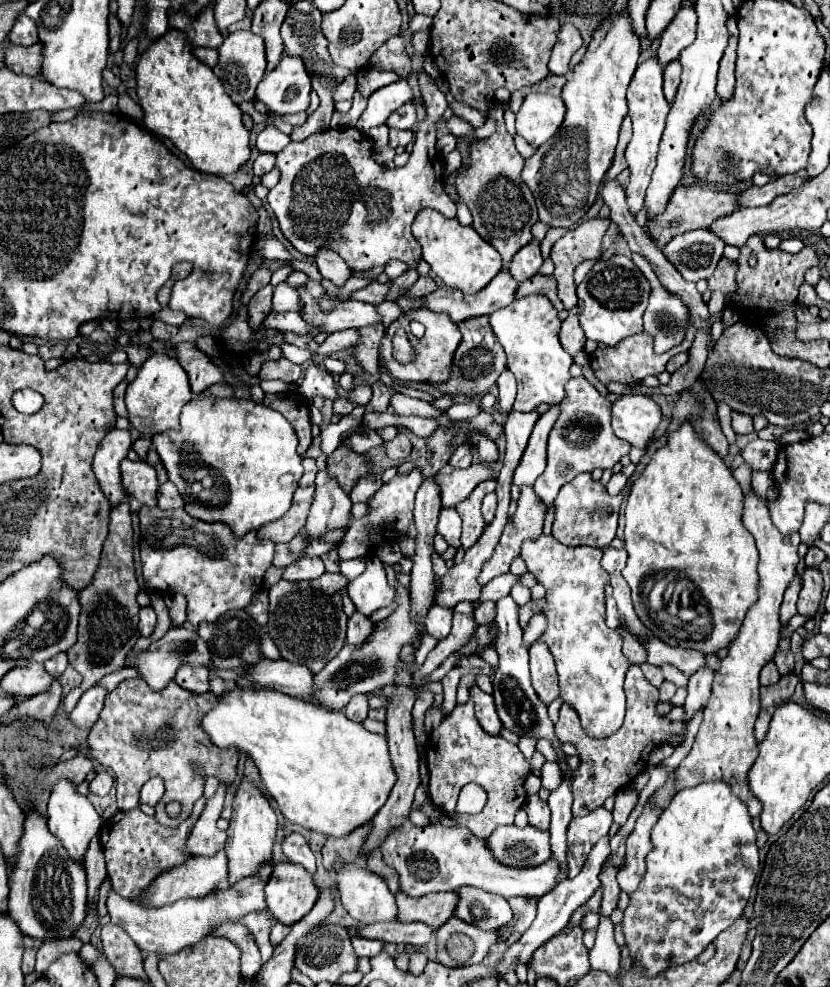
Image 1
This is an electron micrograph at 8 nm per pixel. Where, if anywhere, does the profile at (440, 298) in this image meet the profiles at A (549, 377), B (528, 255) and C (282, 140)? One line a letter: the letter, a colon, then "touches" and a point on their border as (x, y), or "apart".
A: touches (500, 307)
B: touches (511, 275)
C: apart

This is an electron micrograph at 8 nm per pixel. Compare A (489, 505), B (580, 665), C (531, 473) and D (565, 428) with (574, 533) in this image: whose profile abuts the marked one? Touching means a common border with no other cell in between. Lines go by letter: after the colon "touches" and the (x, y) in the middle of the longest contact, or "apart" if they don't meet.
A: apart
B: touches (576, 545)
C: apart
D: touches (567, 482)

